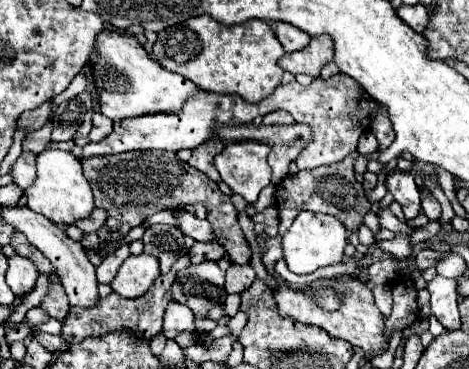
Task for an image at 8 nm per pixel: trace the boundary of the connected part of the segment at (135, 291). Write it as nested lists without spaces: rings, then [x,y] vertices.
[[[129,255],[111,281],[111,289],[123,299],[135,299],[145,295],[157,277],[159,263],[153,259],[153,255]]]

